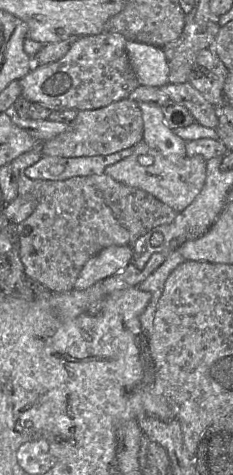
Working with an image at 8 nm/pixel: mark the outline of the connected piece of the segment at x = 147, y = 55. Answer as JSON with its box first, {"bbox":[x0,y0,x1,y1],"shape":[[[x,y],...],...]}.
{"bbox":[126,41,170,88],"shape":[[[127,41],[126,52],[140,86],[161,88],[168,84],[170,69],[162,48]]]}

